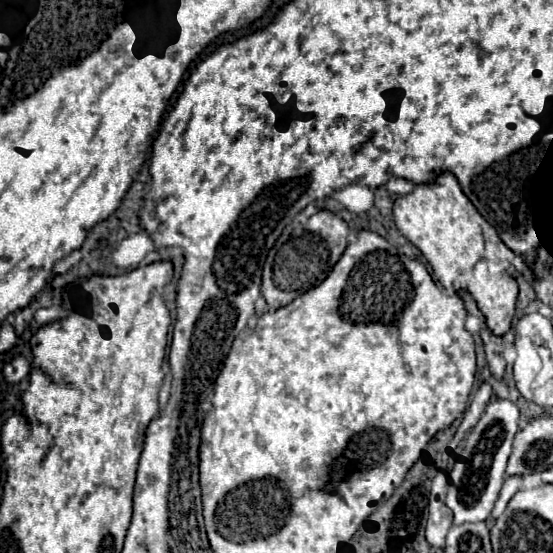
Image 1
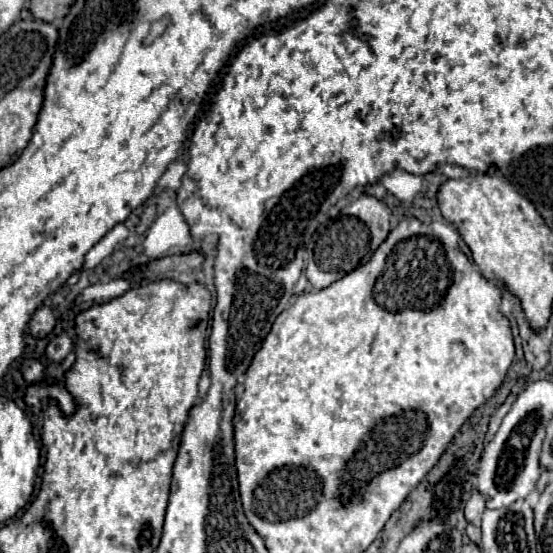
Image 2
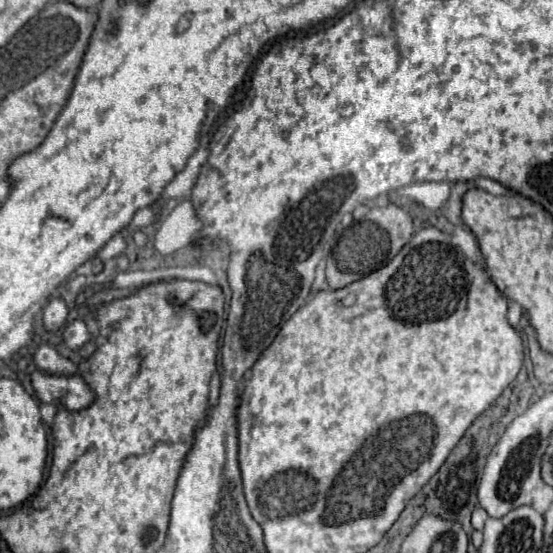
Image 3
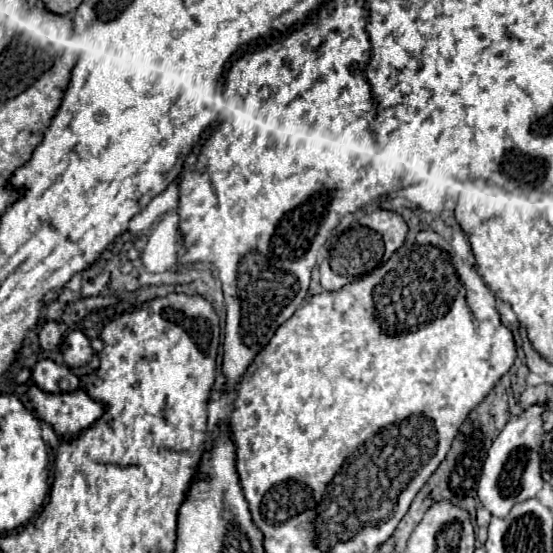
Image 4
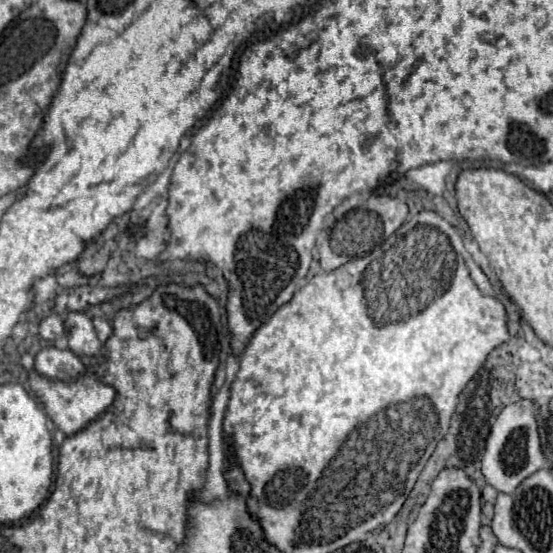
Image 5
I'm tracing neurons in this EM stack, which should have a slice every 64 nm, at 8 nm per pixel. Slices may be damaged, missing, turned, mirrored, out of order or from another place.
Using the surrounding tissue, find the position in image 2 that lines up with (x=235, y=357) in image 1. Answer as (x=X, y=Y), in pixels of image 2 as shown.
(x=274, y=337)

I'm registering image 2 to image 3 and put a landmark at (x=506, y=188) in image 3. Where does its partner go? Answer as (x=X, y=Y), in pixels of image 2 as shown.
(x=487, y=181)

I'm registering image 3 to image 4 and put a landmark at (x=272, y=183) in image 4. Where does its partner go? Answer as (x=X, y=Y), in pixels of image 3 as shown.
(x=284, y=178)

